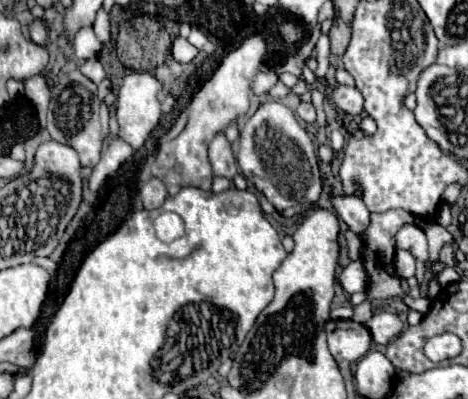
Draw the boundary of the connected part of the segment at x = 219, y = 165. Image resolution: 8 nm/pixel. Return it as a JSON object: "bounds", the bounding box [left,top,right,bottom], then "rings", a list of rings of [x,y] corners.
{"bounds":[209,134,239,180],"rings":[[[217,134],[215,140],[209,144],[209,162],[213,166],[215,176],[223,176],[227,180],[233,180],[239,174],[231,144],[227,142],[225,134]]]}

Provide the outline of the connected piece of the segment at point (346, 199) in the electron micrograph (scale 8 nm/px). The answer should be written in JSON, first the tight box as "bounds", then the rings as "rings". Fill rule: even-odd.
{"bounds":[333,196,369,238],"rings":[[[339,196],[339,198],[333,198],[333,208],[337,216],[349,226],[349,230],[355,232],[359,238],[363,238],[369,224],[367,206],[355,196]]]}

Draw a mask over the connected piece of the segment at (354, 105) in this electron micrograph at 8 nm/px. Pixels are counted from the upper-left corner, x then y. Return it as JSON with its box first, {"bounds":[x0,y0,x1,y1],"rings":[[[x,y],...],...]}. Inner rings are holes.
{"bounds":[331,86,363,116],"rings":[[[337,86],[331,94],[331,100],[347,116],[359,116],[363,112],[363,96],[357,88]]]}

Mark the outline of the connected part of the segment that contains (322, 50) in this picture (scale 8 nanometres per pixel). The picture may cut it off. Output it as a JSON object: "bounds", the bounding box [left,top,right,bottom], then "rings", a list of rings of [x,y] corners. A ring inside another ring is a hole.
{"bounds":[315,34,330,78],"rings":[[[321,34],[315,46],[315,52],[317,52],[317,62],[319,62],[319,68],[317,68],[315,76],[323,78],[327,74],[327,68],[330,67],[330,40],[328,35]]]}

